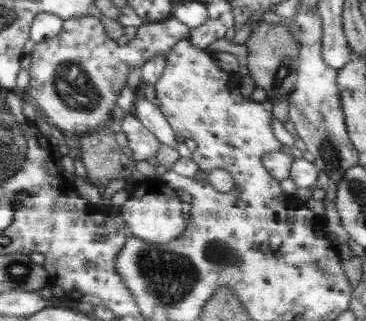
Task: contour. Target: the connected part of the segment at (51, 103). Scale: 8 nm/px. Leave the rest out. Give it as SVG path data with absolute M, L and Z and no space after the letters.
M171 16L142 24L136 36L120 47L106 37L104 26L98 17L68 19L56 37L35 43L30 53L30 81L24 90L36 101L37 109L49 117L52 125L64 131L88 134L88 131L98 130L102 117L104 123L110 124L110 113L126 85L128 73L140 69L157 55L167 58L174 45L189 35L189 27Z

